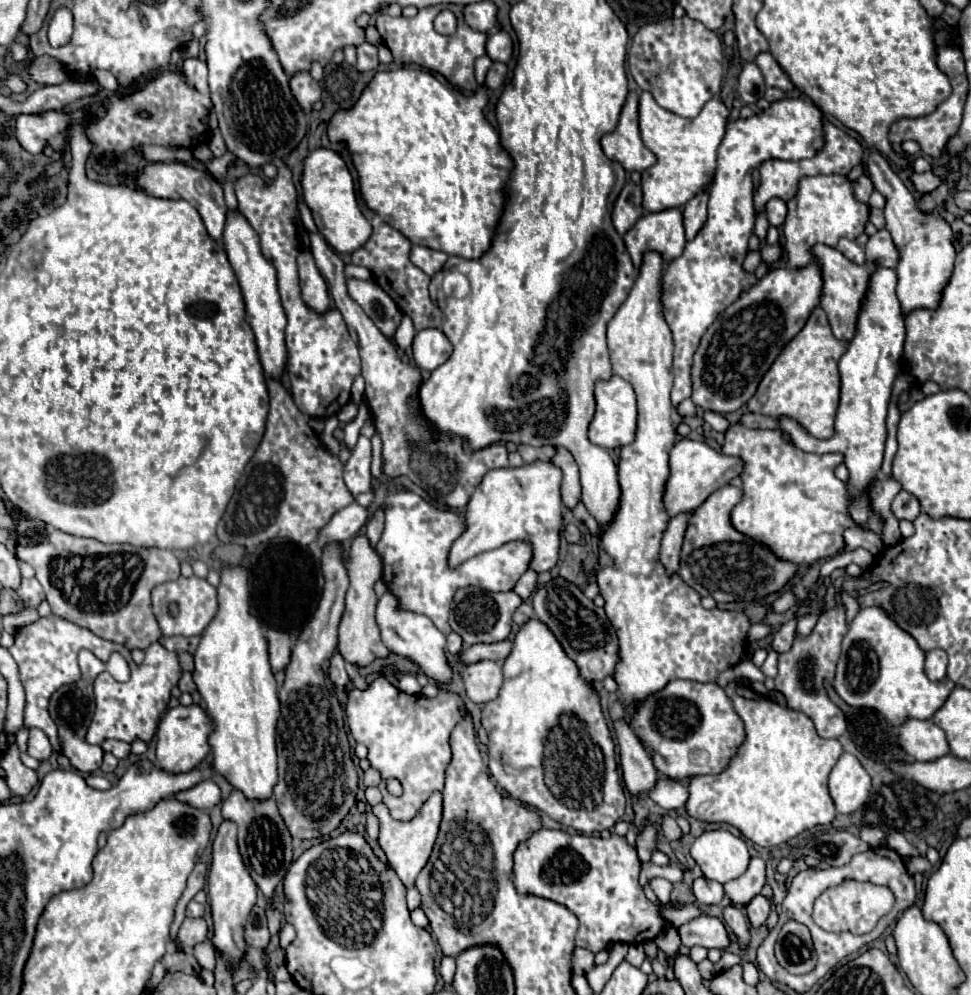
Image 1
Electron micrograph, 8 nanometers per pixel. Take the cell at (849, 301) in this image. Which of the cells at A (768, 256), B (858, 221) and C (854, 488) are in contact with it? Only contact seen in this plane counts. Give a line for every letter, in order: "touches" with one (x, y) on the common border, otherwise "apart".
A: apart
B: touches (816, 243)
C: touches (861, 304)

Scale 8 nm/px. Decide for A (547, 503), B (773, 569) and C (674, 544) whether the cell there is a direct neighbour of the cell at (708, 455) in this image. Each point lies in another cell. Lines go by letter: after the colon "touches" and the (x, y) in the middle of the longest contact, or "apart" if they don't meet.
A: apart
B: touches (707, 497)
C: touches (679, 513)

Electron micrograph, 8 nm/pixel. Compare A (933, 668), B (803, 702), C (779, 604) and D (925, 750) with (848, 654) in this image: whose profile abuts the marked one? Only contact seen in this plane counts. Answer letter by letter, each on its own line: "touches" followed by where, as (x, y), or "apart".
A: touches (927, 675)
B: touches (840, 649)
C: apart
D: touches (916, 718)

